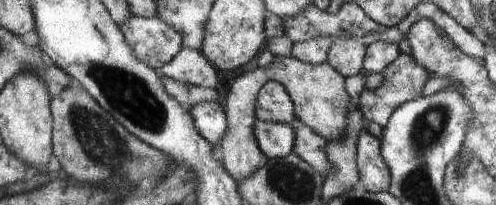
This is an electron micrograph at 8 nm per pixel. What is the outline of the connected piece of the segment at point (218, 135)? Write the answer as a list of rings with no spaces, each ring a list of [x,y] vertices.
[[[215,101],[197,103],[189,110],[194,119],[195,129],[203,136],[203,139],[210,144],[221,144],[221,139],[227,132],[226,110]]]

